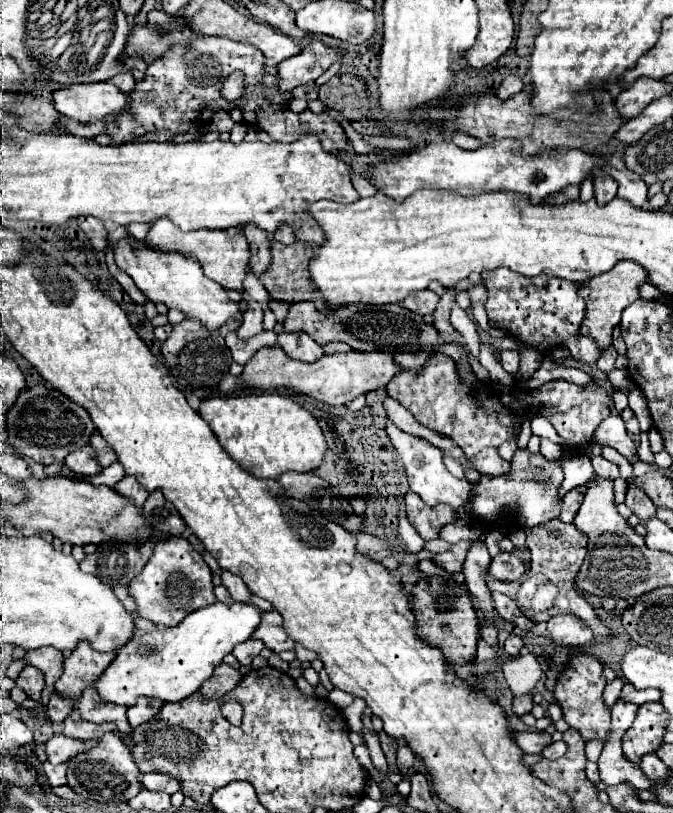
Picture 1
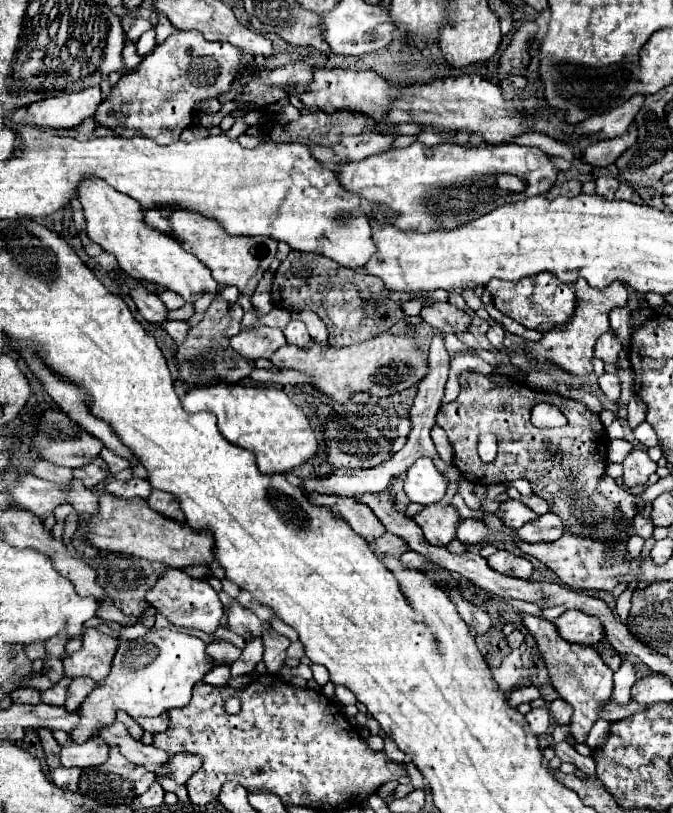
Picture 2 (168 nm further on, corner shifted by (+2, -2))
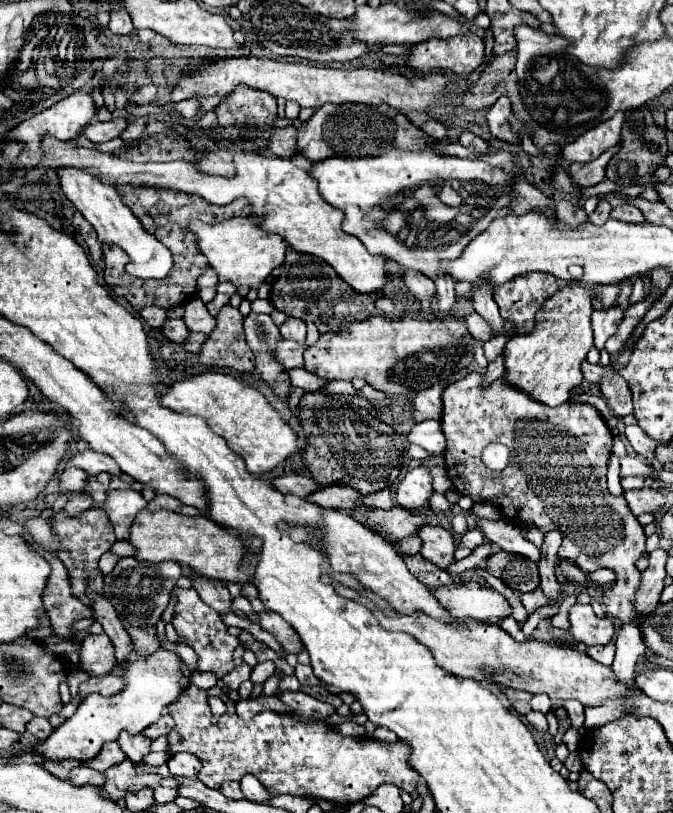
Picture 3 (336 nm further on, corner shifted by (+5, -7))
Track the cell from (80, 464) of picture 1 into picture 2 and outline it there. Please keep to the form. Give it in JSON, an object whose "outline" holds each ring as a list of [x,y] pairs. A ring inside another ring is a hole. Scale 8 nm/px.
{"outline":[[[93,458],[93,462],[89,462],[87,466],[83,468],[77,468],[73,470],[75,478],[79,478],[87,488],[93,488],[97,486],[101,480],[105,480],[109,476],[109,468],[105,464],[103,458]]]}

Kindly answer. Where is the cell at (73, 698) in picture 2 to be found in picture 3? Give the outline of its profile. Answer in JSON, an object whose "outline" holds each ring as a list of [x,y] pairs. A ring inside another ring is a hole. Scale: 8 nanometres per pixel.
{"outline":[[[106,675],[106,677],[90,677],[80,685],[80,699],[84,699],[90,693],[100,693],[100,695],[114,695],[116,691],[122,689],[122,679],[118,675]]]}

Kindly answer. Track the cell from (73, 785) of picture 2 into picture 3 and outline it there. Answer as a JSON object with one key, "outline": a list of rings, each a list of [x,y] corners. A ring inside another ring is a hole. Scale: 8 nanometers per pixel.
{"outline":[[[74,767],[70,771],[70,777],[68,781],[76,787],[84,787],[84,785],[96,785],[96,787],[102,787],[104,785],[104,775],[94,771],[94,769],[88,769],[88,767]]]}

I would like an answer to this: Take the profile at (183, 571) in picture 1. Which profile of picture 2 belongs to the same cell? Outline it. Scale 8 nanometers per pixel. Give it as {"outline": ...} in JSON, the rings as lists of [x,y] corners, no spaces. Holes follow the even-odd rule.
{"outline":[[[169,568],[163,574],[163,578],[159,578],[155,588],[149,590],[147,602],[151,602],[153,608],[161,612],[173,626],[197,628],[207,634],[213,634],[219,628],[219,620],[223,616],[223,604],[217,592],[205,580],[195,580],[187,576],[183,570],[175,570],[175,568]]]}

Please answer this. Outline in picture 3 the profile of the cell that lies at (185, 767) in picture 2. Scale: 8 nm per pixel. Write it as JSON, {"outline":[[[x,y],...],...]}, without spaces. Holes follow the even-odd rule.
{"outline":[[[176,753],[168,761],[168,769],[172,775],[182,775],[182,777],[194,777],[200,771],[200,761],[192,753]]]}

